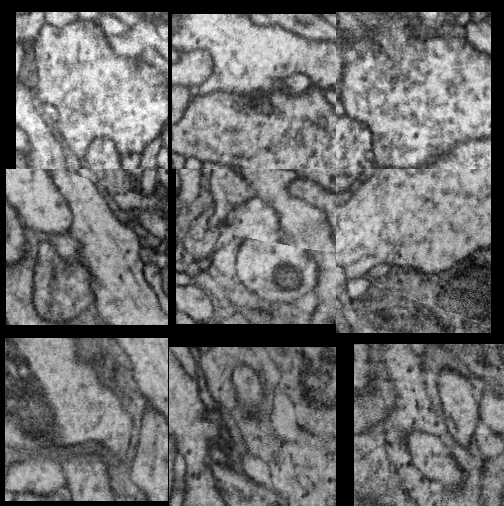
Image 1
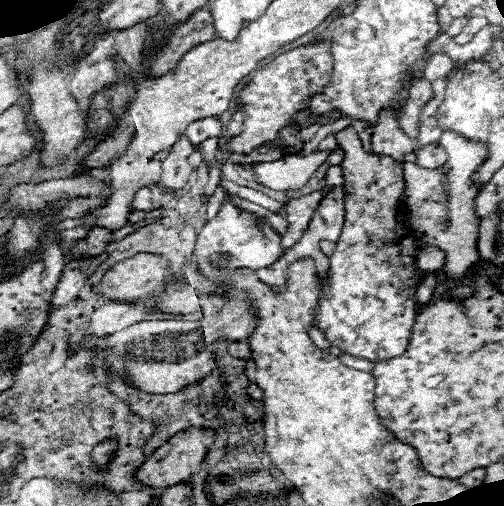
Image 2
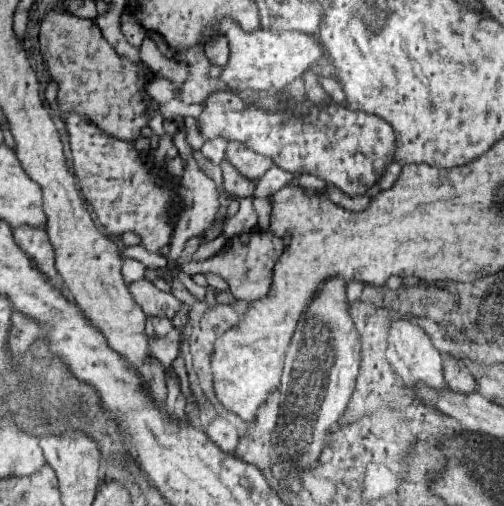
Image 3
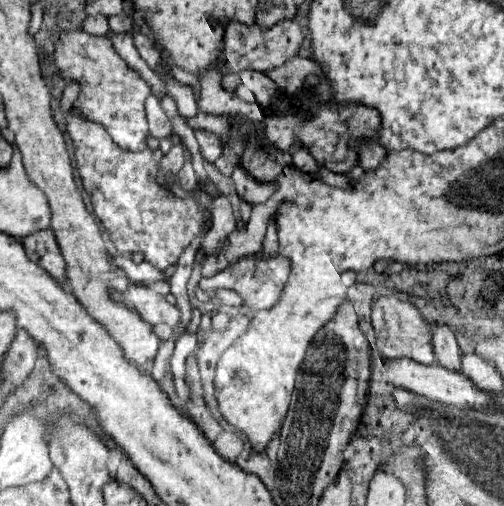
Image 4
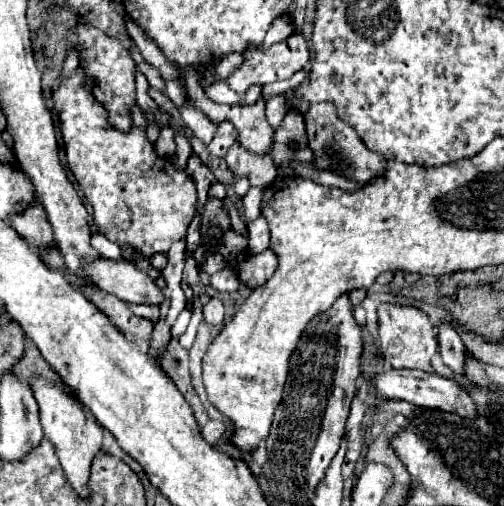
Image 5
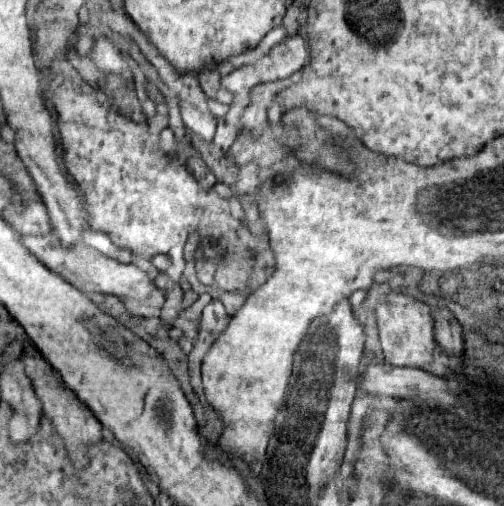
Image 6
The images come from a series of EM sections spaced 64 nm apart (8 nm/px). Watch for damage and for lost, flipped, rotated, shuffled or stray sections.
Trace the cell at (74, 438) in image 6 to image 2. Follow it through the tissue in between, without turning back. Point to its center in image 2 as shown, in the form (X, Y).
(5, 141)

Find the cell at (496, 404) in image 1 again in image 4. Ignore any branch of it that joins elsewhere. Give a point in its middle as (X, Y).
(445, 348)

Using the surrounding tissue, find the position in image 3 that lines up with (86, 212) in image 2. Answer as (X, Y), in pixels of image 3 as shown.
(161, 406)

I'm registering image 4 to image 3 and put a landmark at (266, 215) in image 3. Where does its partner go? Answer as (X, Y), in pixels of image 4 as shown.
(275, 230)

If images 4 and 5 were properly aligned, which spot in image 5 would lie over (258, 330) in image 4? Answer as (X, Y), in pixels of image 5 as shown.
(249, 315)

